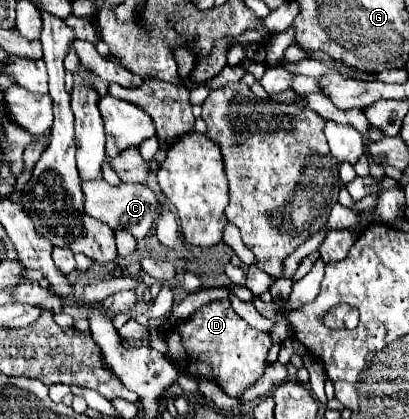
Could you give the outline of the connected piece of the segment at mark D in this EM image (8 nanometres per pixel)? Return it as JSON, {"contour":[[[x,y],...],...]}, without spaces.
{"contour":[[[215,300],[201,306],[189,320],[179,322],[173,330],[165,332],[165,342],[169,356],[177,362],[177,368],[183,374],[211,378],[233,398],[239,398],[265,372],[265,356],[271,348],[269,334],[251,328],[237,316],[229,300]]]}

